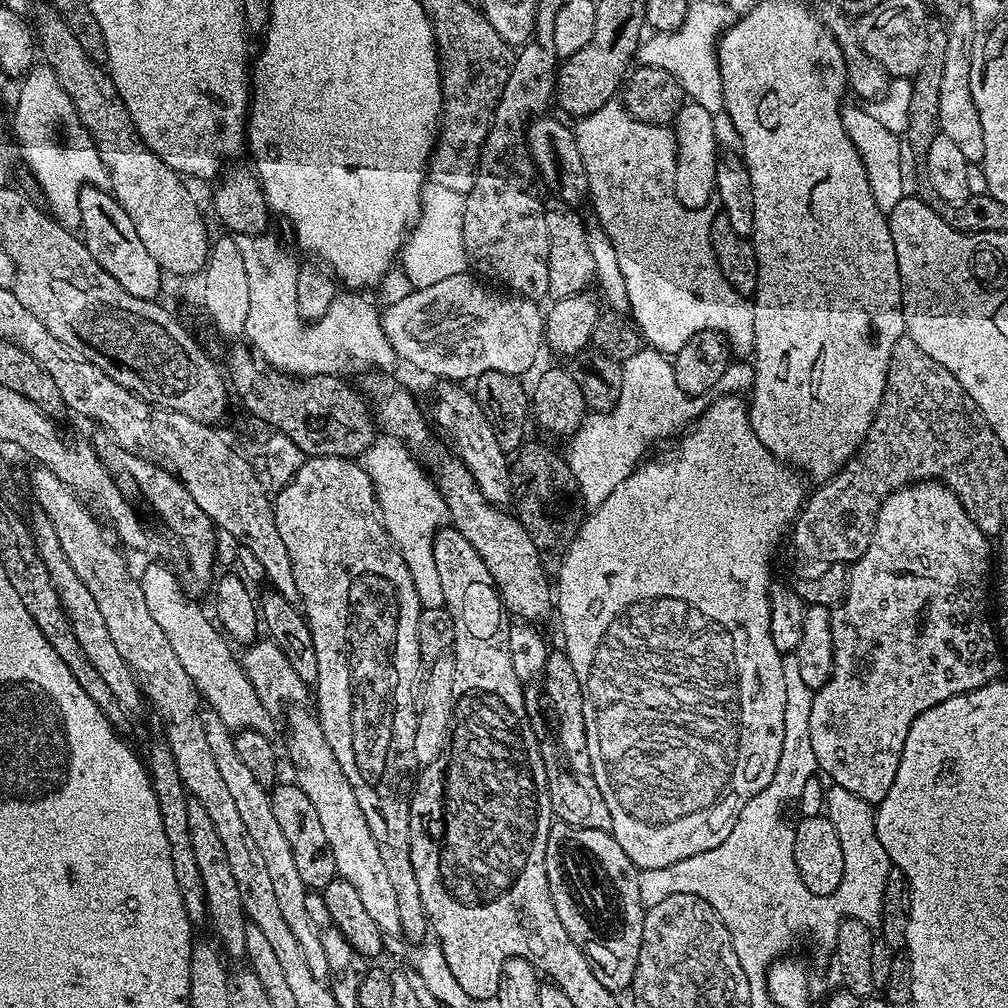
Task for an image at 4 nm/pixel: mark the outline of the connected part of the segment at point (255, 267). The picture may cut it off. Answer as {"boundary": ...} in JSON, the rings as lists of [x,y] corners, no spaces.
{"boundary":[[[267,232],[256,237],[238,235],[235,237],[238,249],[244,257],[245,271],[249,283],[249,313],[243,335],[248,338],[253,353],[271,369],[296,378],[314,376],[348,376],[350,372],[362,372],[372,368],[390,370],[398,359],[383,330],[381,311],[367,300],[363,293],[346,290],[337,293],[323,318],[312,324],[308,314],[300,310],[296,294],[296,270],[292,268],[292,258],[282,250],[281,242]]]}

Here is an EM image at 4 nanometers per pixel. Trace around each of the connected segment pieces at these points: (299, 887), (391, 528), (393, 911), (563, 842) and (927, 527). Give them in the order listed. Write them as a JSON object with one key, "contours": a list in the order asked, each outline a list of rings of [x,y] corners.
{"contours":[[[[208,708],[201,711],[200,716],[203,729],[206,731],[206,744],[214,757],[214,764],[221,773],[222,782],[225,783],[230,798],[234,798],[234,802],[237,804],[237,811],[241,815],[246,832],[253,839],[254,846],[258,847],[259,854],[265,859],[266,870],[269,871],[274,894],[277,896],[278,906],[281,907],[282,918],[293,931],[299,945],[305,950],[310,950],[311,955],[317,961],[322,962],[325,958],[325,951],[320,940],[320,928],[316,923],[310,921],[310,914],[307,913],[305,908],[308,887],[300,878],[292,856],[292,848],[286,841],[281,827],[275,819],[274,812],[272,812],[271,795],[267,787],[258,782],[254,774],[247,769],[247,765],[244,765],[242,758],[238,755],[233,731],[222,722],[218,714]]],[[[380,438],[368,447],[368,451],[362,457],[364,469],[370,474],[370,482],[376,491],[376,501],[380,507],[380,519],[384,522],[384,529],[388,531],[388,536],[392,543],[400,549],[402,558],[410,570],[410,578],[414,578],[414,590],[418,590],[418,598],[425,608],[443,608],[444,600],[442,588],[439,585],[438,570],[434,566],[434,542],[436,535],[432,533],[432,528],[438,532],[445,527],[449,519],[447,504],[437,488],[437,481],[432,480],[420,469],[417,458],[405,443],[400,443],[395,439]]],[[[313,715],[310,716],[293,730],[292,737],[288,740],[288,752],[296,763],[294,783],[306,793],[318,810],[327,849],[334,856],[339,879],[350,882],[350,886],[358,890],[362,906],[370,913],[370,918],[378,922],[385,937],[399,937],[401,931],[398,922],[398,902],[394,899],[390,878],[382,866],[382,857],[378,855],[378,842],[374,842],[370,826],[366,826],[366,817],[362,815],[362,810],[358,806],[358,798],[354,798],[354,790],[346,774],[342,774],[326,742],[324,731],[320,729],[319,721]]],[[[553,823],[546,842],[546,877],[566,933],[598,969],[602,984],[615,994],[631,989],[646,904],[640,891],[640,872],[626,850],[618,846],[611,831]]],[[[927,478],[921,484],[909,483],[903,488],[890,493],[880,507],[880,513],[874,526],[874,534],[870,538],[870,546],[866,546],[866,554],[847,569],[848,589],[844,592],[844,601],[837,608],[831,609],[832,637],[834,638],[834,666],[828,681],[815,689],[810,706],[810,742],[808,747],[814,750],[815,767],[829,776],[831,783],[865,800],[868,805],[875,806],[890,794],[890,786],[894,786],[894,774],[898,774],[898,766],[902,759],[902,750],[906,746],[906,734],[918,718],[930,706],[938,706],[938,702],[946,702],[946,698],[961,696],[963,692],[973,692],[987,684],[997,683],[1004,672],[1004,660],[1000,657],[1000,644],[996,641],[996,632],[992,629],[992,620],[988,617],[988,575],[994,572],[994,548],[989,537],[978,528],[971,516],[963,508],[958,497],[940,480]]]]}

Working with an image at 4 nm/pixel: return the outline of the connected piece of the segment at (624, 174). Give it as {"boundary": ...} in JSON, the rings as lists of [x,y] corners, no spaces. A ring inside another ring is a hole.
{"boundary":[[[619,99],[594,110],[594,114],[579,117],[574,131],[578,142],[578,154],[582,154],[582,166],[586,170],[590,201],[596,207],[595,219],[610,238],[614,254],[618,254],[618,267],[626,280],[628,312],[640,335],[660,352],[675,354],[694,338],[694,334],[714,330],[722,332],[731,355],[751,357],[754,350],[754,314],[752,304],[740,296],[722,278],[722,270],[714,258],[710,226],[718,214],[717,209],[686,209],[672,193],[676,168],[676,142],[671,127],[663,124],[647,124],[635,120],[631,111]]]}

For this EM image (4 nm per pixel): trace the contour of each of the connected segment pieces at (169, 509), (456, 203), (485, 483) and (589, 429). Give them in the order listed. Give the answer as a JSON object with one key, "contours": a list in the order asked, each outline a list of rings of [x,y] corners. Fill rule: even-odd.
{"contours":[[[[132,454],[120,456],[113,458],[111,467],[113,469],[124,467],[132,475],[132,480],[140,487],[145,502],[156,511],[157,518],[180,539],[180,544],[184,547],[184,556],[188,559],[188,572],[192,575],[193,582],[211,585],[214,580],[212,567],[216,564],[216,536],[218,537],[216,525],[198,508],[189,490],[171,471],[163,472],[162,469],[155,468],[144,460],[135,460],[137,457]]],[[[428,182],[420,191],[420,217],[412,227],[398,257],[404,269],[404,279],[413,289],[431,286],[442,278],[462,274],[469,267],[462,242],[464,197],[454,190]]],[[[440,382],[436,385],[436,420],[452,435],[456,443],[458,459],[473,475],[474,482],[480,488],[486,500],[492,505],[504,506],[512,500],[512,469],[510,456],[498,446],[494,439],[494,430],[490,430],[490,422],[486,422],[486,414],[482,414],[482,406],[478,406],[475,395],[468,392],[463,383]]],[[[641,348],[638,354],[634,354],[632,358],[623,361],[621,368],[623,370],[622,385],[619,390],[618,402],[608,412],[585,415],[581,419],[580,428],[571,433],[569,440],[572,441],[568,444],[568,452],[566,451],[568,465],[576,479],[579,499],[585,500],[588,506],[595,505],[604,497],[614,494],[614,490],[618,490],[618,486],[622,486],[622,482],[626,482],[628,475],[634,471],[641,461],[640,455],[647,450],[650,443],[660,438],[666,438],[676,431],[679,433],[693,425],[704,415],[715,398],[732,395],[744,396],[751,393],[754,382],[752,364],[746,360],[744,362],[734,360],[728,364],[721,378],[715,382],[711,392],[690,396],[685,394],[685,391],[678,385],[669,357],[666,358],[658,351],[648,350],[648,348]]]]}

